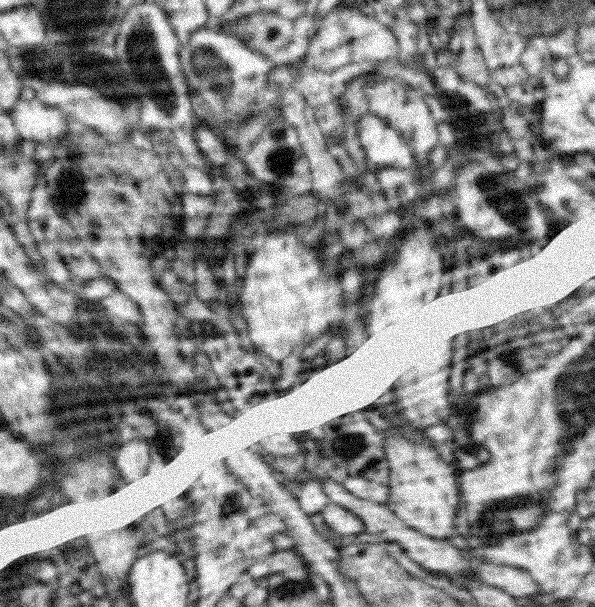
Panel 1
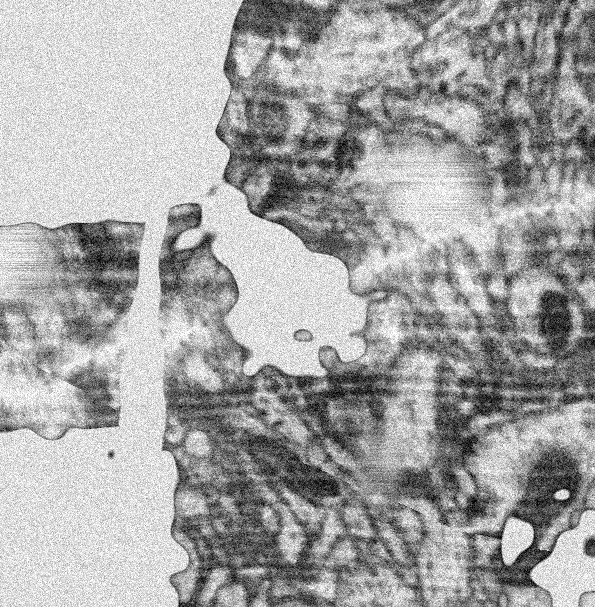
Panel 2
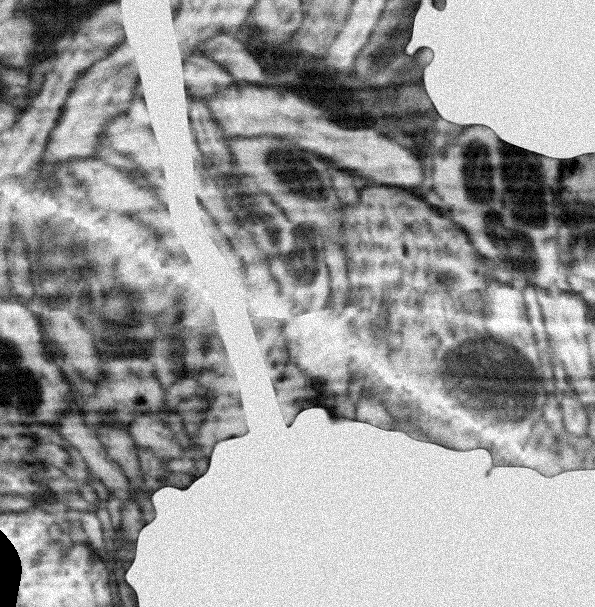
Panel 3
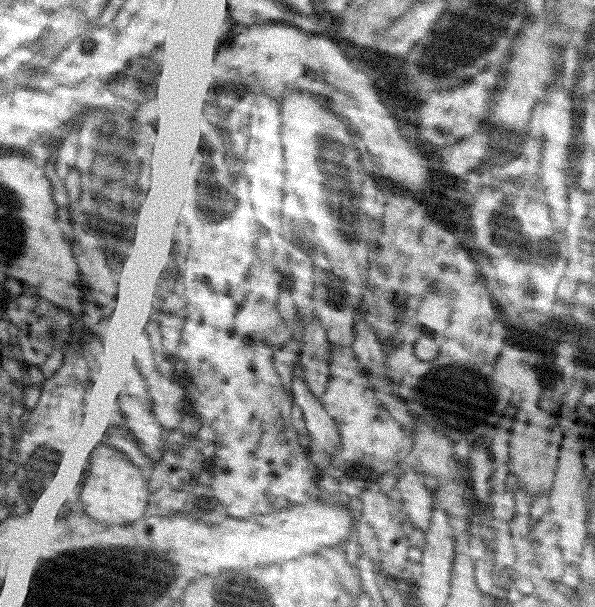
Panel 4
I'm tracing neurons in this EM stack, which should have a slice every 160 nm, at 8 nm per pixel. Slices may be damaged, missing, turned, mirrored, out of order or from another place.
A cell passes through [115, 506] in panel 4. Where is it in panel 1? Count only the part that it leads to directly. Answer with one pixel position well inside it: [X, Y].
[160, 586]

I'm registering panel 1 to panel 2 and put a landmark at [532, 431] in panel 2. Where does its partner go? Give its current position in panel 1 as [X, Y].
[546, 365]

